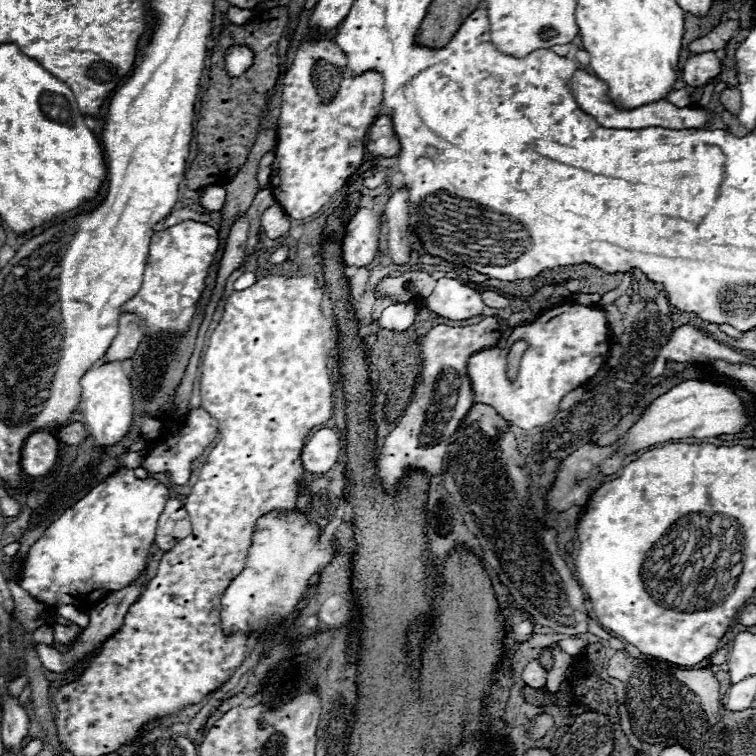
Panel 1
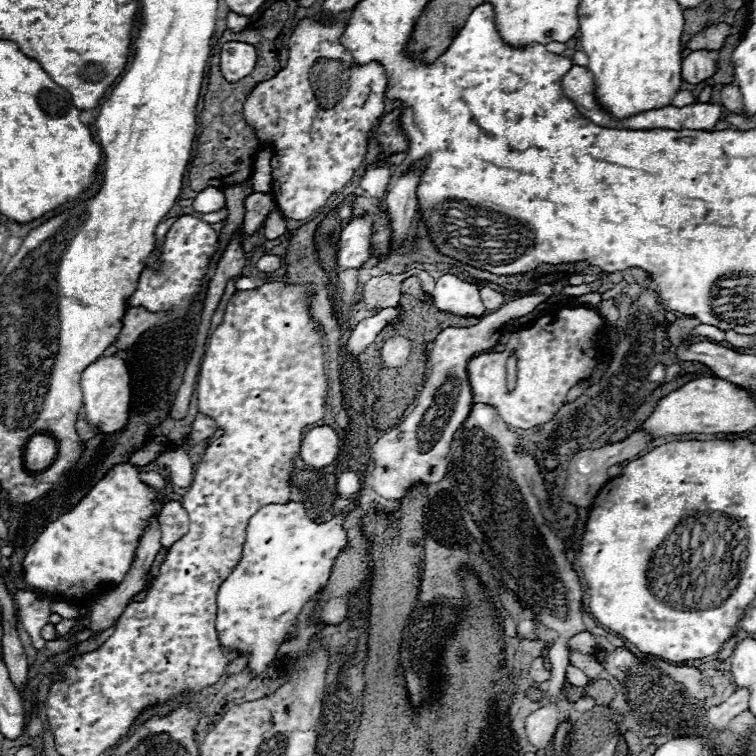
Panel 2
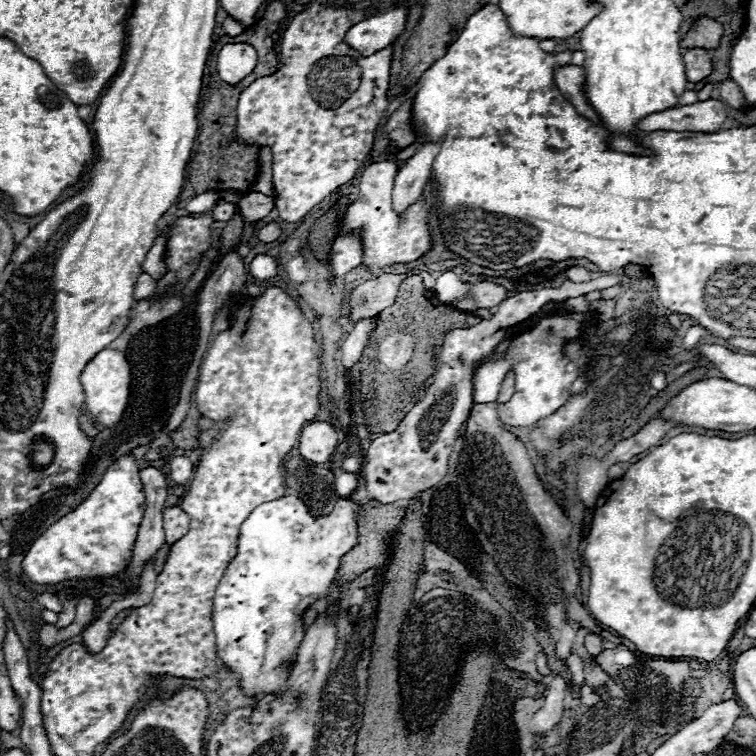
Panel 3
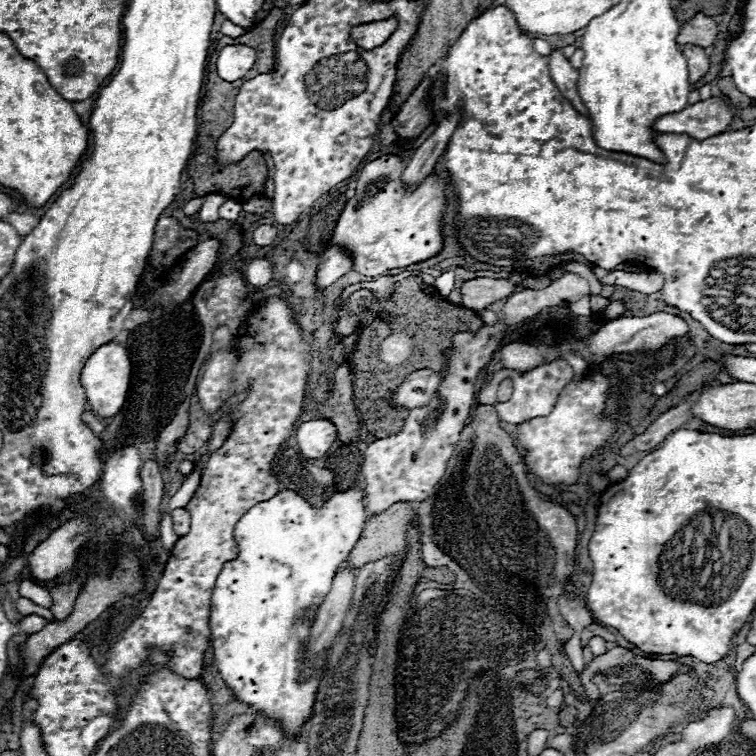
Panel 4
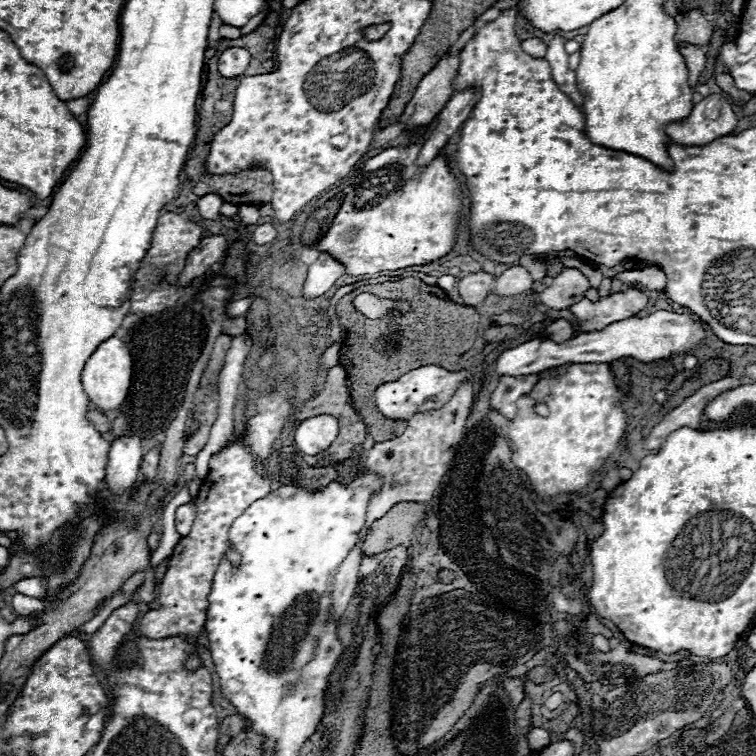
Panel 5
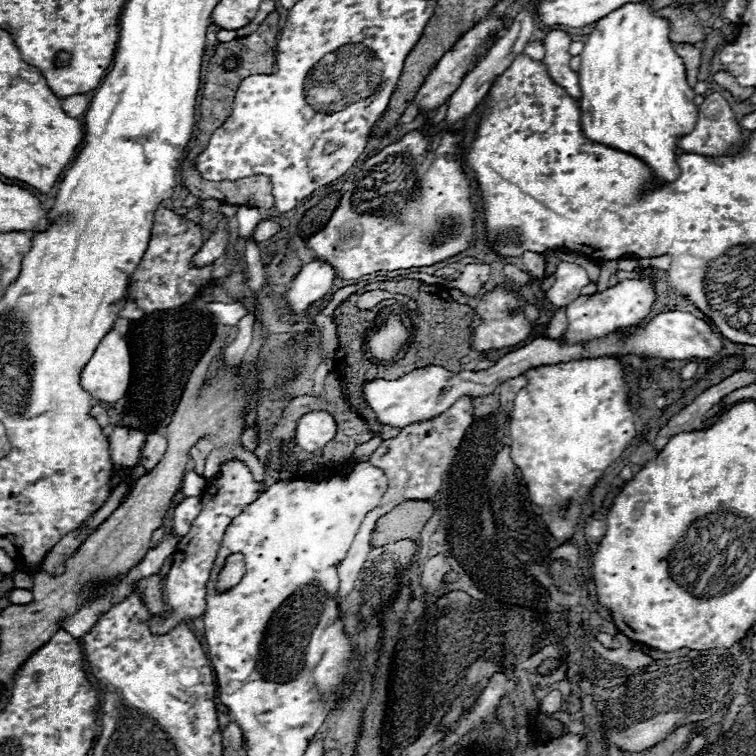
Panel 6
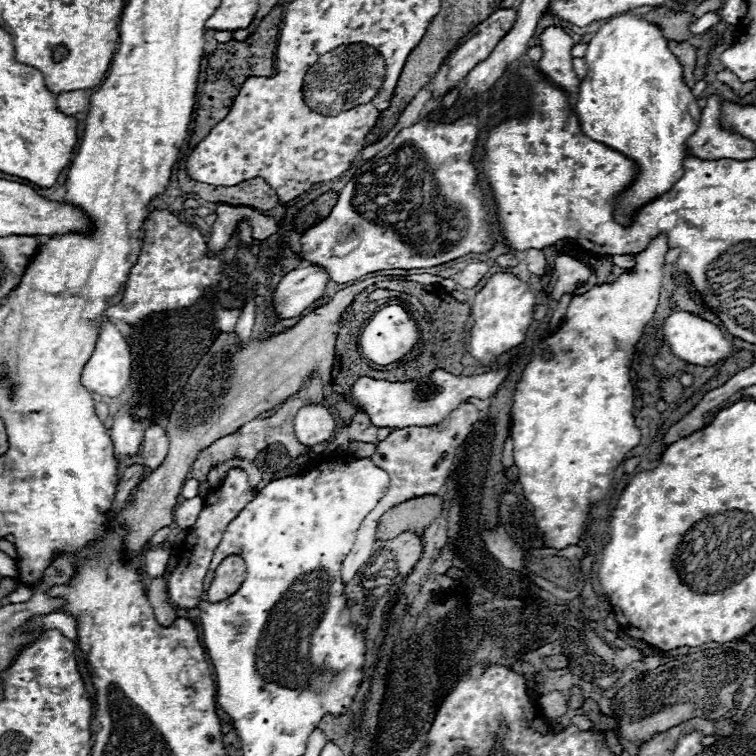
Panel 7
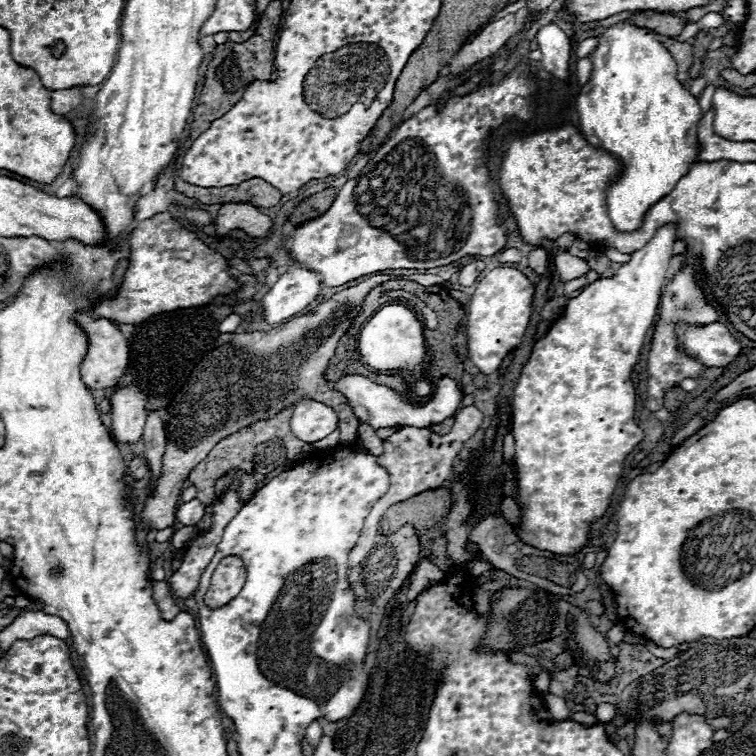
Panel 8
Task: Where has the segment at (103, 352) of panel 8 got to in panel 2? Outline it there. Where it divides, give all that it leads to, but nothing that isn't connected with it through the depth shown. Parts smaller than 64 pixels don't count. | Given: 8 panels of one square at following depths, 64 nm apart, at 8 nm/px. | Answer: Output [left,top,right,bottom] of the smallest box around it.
[82,356,130,434]

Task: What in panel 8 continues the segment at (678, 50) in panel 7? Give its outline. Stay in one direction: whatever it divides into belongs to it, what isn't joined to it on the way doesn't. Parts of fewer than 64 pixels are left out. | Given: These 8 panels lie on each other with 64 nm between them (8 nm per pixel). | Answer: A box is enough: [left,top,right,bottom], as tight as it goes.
[664,38,692,84]

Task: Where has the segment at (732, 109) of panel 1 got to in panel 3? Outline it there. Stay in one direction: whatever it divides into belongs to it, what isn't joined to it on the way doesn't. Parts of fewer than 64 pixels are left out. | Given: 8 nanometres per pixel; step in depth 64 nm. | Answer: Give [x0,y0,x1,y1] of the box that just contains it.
[720,80,748,110]

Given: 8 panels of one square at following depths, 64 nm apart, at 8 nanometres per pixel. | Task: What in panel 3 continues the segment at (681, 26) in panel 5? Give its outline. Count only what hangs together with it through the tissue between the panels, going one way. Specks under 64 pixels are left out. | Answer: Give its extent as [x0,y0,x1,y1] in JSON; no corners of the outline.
[680,18,724,48]

